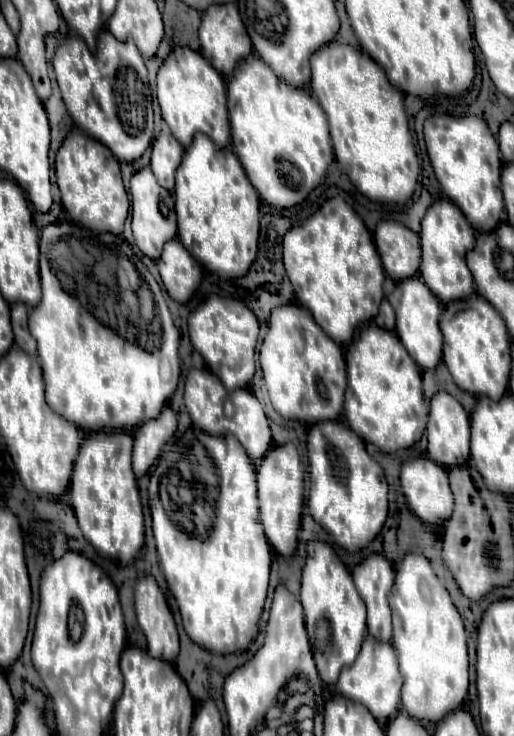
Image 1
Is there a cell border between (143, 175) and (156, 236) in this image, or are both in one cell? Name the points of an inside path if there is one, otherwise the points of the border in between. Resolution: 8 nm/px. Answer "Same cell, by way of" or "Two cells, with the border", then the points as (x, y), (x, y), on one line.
Same cell, by way of (157, 220)

